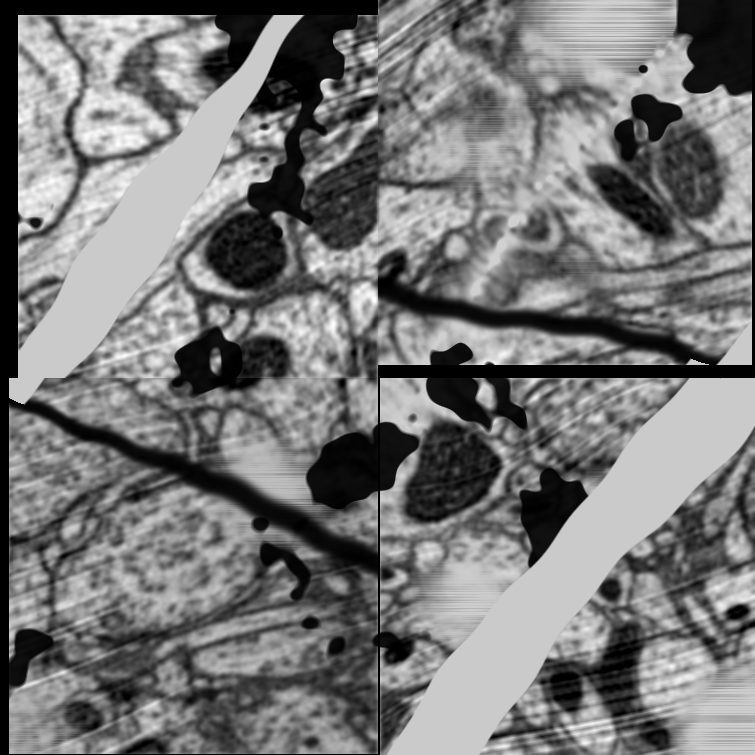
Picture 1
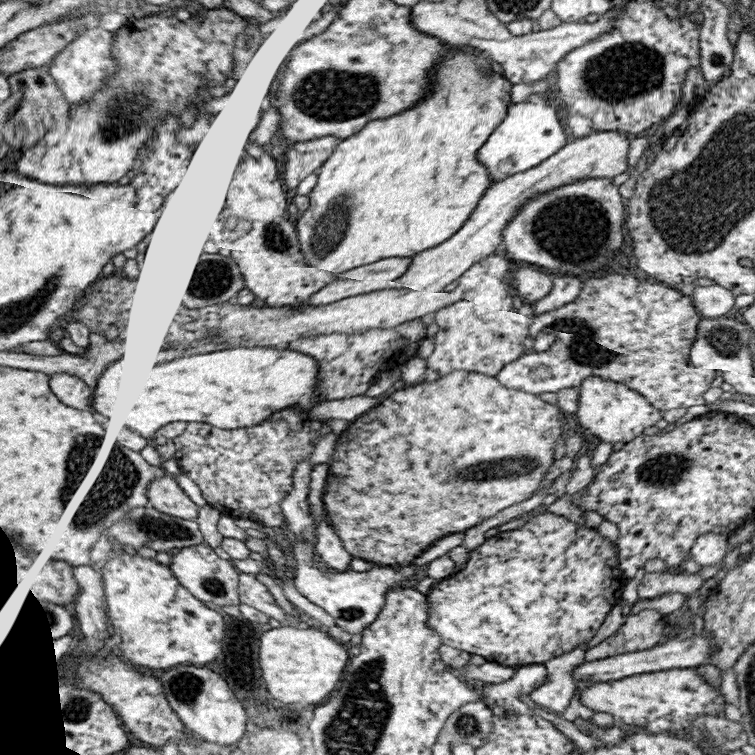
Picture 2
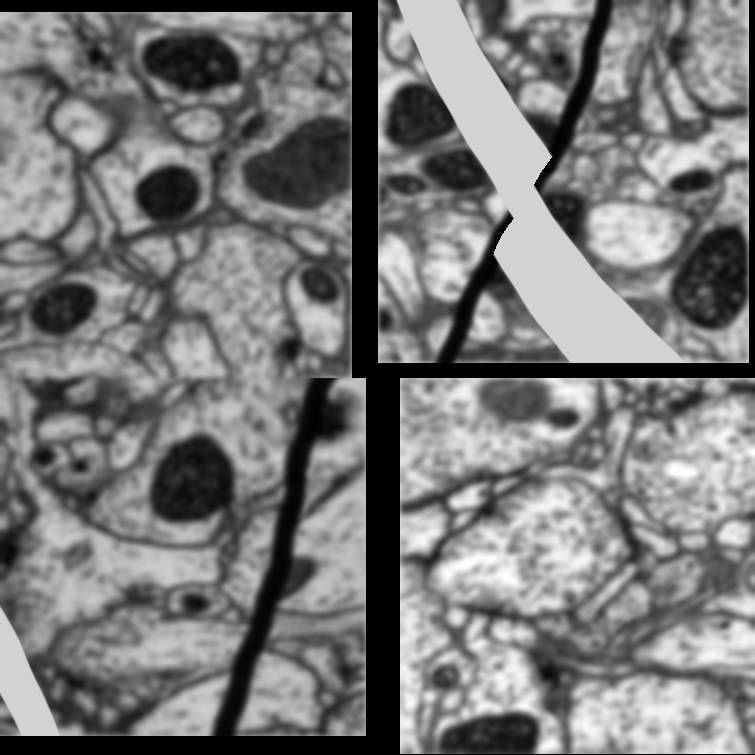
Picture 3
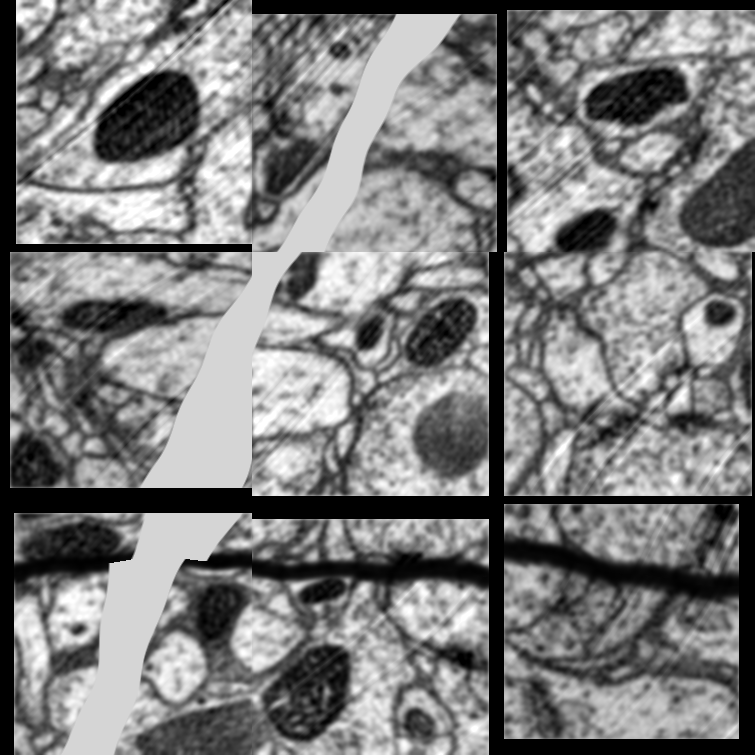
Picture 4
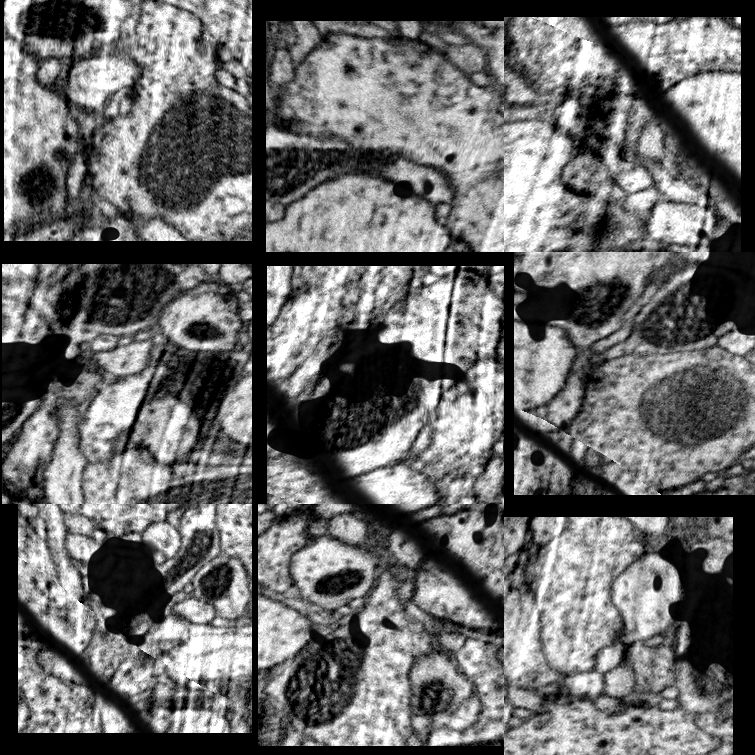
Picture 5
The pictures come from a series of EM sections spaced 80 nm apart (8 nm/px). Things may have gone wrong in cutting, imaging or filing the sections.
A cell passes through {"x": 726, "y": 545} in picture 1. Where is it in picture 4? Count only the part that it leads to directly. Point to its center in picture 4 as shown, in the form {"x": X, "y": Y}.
{"x": 336, "y": 548}

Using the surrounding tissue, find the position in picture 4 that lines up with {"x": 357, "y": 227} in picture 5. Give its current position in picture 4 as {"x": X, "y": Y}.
{"x": 384, "y": 238}

